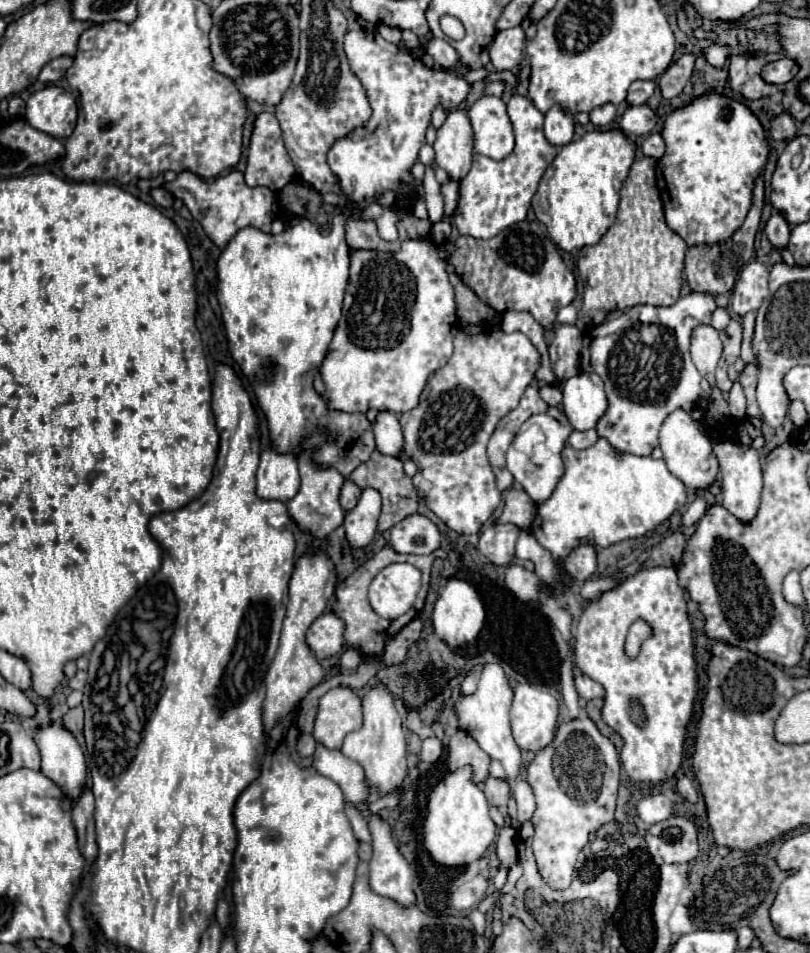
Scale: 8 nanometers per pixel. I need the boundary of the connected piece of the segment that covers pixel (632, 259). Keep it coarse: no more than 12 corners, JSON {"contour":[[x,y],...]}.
{"contour":[[653,157],[633,161],[617,219],[579,251],[591,311],[673,305],[685,241]]}

